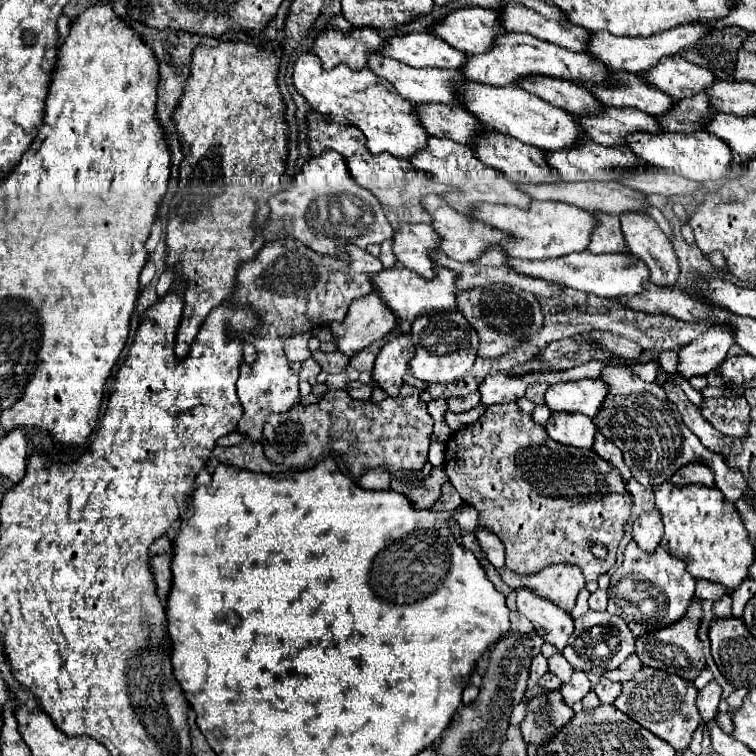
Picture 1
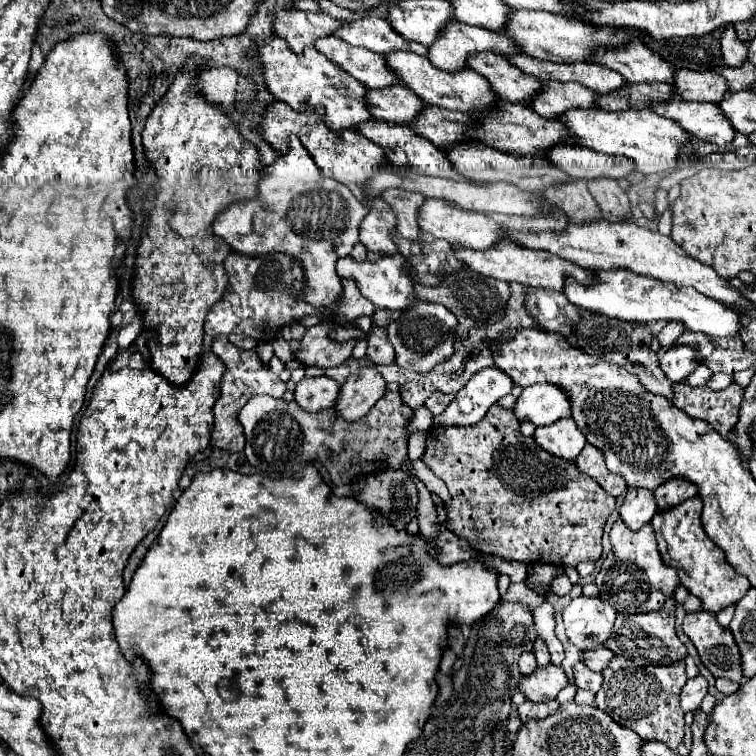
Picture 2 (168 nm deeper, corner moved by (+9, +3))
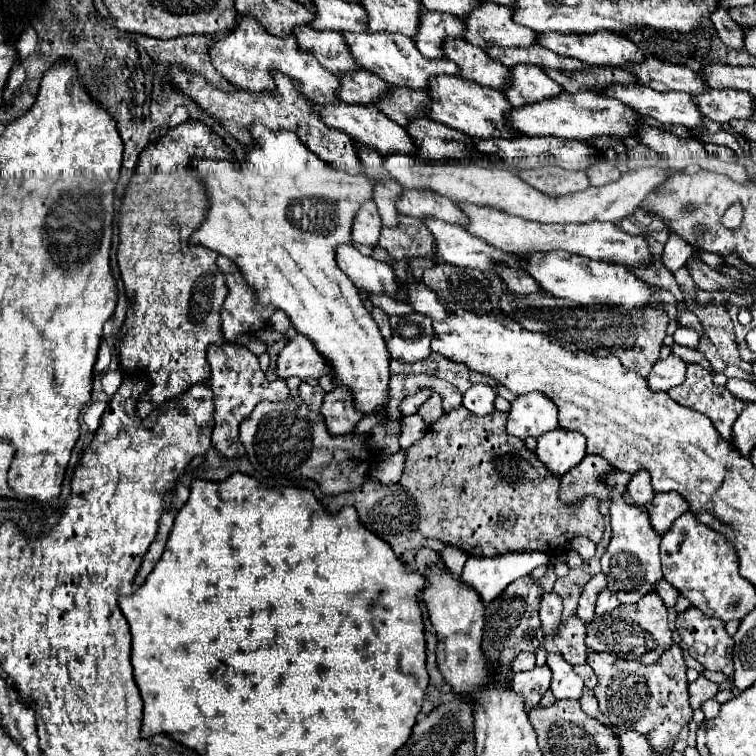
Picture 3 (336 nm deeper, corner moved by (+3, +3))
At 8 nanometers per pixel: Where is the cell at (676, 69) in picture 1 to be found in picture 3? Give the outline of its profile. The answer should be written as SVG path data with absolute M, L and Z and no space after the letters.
M598 31L598 33L588 33L588 35L574 35L574 33L536 33L536 43L544 45L546 49L560 53L560 55L568 55L568 57L576 57L580 61L584 61L584 65L588 67L628 67L630 63L642 61L644 55L640 53L640 49L626 37L620 37L616 33L610 31Z

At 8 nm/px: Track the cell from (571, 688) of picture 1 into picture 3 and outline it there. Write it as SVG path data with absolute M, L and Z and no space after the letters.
M548 665L534 667L530 671L514 675L512 687L524 695L526 711L530 711L532 707L536 707L540 703L544 693L550 689L550 679L552 679L552 671L548 669Z

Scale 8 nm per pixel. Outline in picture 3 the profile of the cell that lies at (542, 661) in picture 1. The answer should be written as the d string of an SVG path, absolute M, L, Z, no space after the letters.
M530 651L518 653L512 661L512 671L518 673L518 671L528 671L528 669L534 669L534 653Z

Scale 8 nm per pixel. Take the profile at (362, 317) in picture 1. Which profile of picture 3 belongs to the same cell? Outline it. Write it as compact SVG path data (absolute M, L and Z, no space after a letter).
M296 335L278 353L276 373L282 379L286 379L286 377L320 379L322 375L328 373L328 365L324 365L324 359L320 357L320 353L316 353L316 349L312 349L312 341L308 341L308 337Z

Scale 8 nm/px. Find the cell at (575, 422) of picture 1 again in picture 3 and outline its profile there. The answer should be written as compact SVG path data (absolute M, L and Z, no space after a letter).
M556 429L538 437L534 453L552 475L562 477L586 457L586 445L580 433L564 433Z

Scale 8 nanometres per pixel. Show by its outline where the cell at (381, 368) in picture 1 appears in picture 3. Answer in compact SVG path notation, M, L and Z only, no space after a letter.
M334 389L326 393L320 413L324 415L328 433L332 435L352 433L356 423L362 419L356 409L352 409L352 397L348 397L348 389Z

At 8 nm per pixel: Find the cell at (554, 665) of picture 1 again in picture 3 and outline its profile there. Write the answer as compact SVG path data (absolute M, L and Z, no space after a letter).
M544 591L540 601L540 621L544 633L556 633L562 621L562 599L556 591Z

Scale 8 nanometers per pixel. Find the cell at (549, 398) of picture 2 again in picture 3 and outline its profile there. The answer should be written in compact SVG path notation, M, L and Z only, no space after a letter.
M528 393L512 403L506 423L508 435L516 439L536 439L542 433L554 429L558 429L558 413L552 401L544 399L542 393Z

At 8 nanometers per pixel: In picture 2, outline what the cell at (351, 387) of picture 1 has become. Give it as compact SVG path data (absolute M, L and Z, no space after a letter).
M322 375L322 377L304 377L296 385L296 403L306 411L322 411L334 407L338 401L340 383Z

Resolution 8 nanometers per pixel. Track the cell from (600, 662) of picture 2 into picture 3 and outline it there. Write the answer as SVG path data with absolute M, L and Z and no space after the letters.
M570 617L560 623L560 629L552 639L544 639L542 649L546 653L560 653L570 665L580 665L586 661L588 647L584 645L586 625L578 617Z

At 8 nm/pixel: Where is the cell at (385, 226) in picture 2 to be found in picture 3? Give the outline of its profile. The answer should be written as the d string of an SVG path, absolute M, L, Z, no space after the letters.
M364 201L358 209L358 213L354 215L352 241L376 247L376 241L380 237L380 225L382 225L382 221L376 213L376 205L372 205L372 201Z

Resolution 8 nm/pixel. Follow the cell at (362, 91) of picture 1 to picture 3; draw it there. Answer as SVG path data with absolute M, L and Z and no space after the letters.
M240 15L236 19L236 27L228 33L228 37L214 41L208 53L212 55L212 65L222 75L222 79L226 79L230 85L238 89L252 89L252 91L274 89L270 71L280 71L282 75L298 81L300 83L298 89L308 99L320 101L324 105L338 101L336 97L338 77L334 73L328 73L328 69L324 69L310 53L300 53L300 49L296 49L296 41L292 35L290 37L270 35L256 17Z

